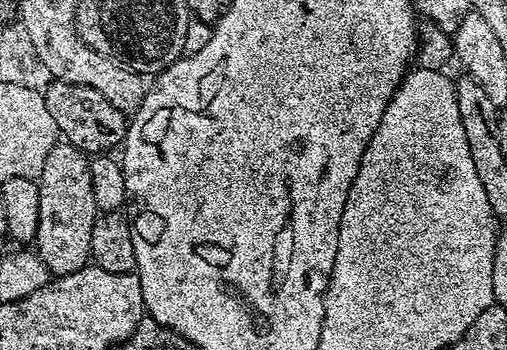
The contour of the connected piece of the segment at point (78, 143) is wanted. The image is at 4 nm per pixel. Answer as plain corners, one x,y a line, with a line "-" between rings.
52,80
50,84
48,89
42,90
45,107
49,107
49,115
53,115
53,123
57,123
60,138
66,144
88,155
107,155
122,146
127,137
128,114
117,111
117,107
113,107
105,95
93,91
93,87
57,80

